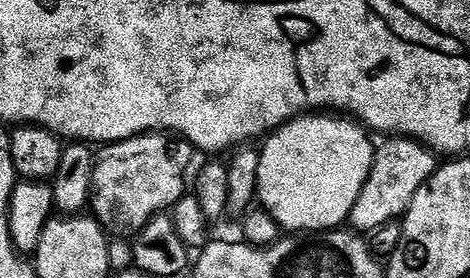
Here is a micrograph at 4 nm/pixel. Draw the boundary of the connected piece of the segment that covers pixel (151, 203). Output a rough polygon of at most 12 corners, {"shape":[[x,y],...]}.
{"shape":[[153,131],[95,155],[89,211],[134,236],[188,190],[193,148]]}

